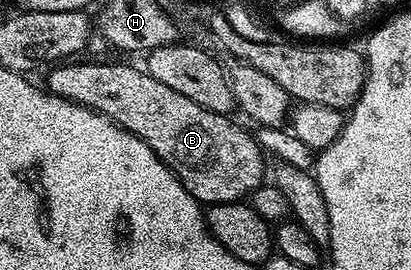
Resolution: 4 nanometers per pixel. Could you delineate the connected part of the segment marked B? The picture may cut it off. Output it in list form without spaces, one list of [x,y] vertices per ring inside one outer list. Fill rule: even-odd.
[[[60,63],[49,68],[47,92],[67,101],[75,101],[88,109],[109,117],[115,125],[122,126],[138,139],[142,139],[164,162],[167,168],[175,173],[183,183],[184,189],[198,202],[205,206],[221,205],[227,201],[241,201],[251,196],[253,190],[263,184],[264,161],[263,149],[257,143],[255,136],[240,125],[235,125],[231,116],[215,113],[194,99],[186,99],[186,95],[178,95],[171,87],[158,83],[143,68],[135,69],[132,65],[70,65]]]

